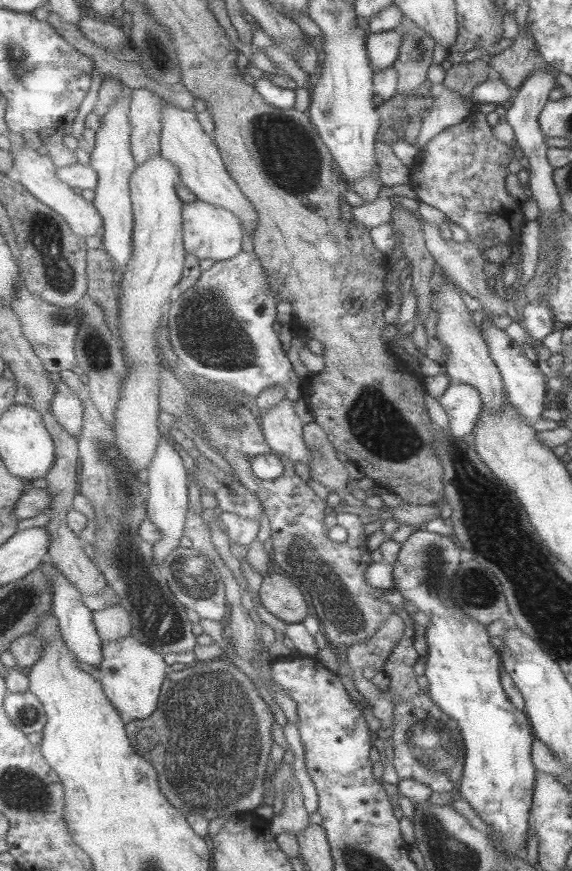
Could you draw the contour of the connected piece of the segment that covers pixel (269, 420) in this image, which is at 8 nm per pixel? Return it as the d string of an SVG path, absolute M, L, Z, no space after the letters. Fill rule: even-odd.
M283 400L269 412L261 411L260 417L267 442L276 454L309 465L311 451L305 443L304 423L302 418L297 416L291 400Z

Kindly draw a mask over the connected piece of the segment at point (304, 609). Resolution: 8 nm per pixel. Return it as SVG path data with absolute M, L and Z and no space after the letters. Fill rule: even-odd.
M277 569L264 578L259 594L266 610L285 622L303 623L313 613L299 586Z

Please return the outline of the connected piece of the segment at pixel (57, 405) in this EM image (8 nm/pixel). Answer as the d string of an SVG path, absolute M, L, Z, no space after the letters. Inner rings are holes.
M65 381L58 383L58 392L51 400L51 411L57 421L74 437L81 437L85 418L85 403Z

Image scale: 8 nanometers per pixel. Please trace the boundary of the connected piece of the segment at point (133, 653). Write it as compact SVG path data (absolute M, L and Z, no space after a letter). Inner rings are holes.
M133 634L113 642L103 640L103 655L101 672L98 673L99 680L109 700L117 706L117 710L124 717L125 724L129 724L131 720L149 718L159 706L163 684L171 673L164 656L144 641L137 640Z

